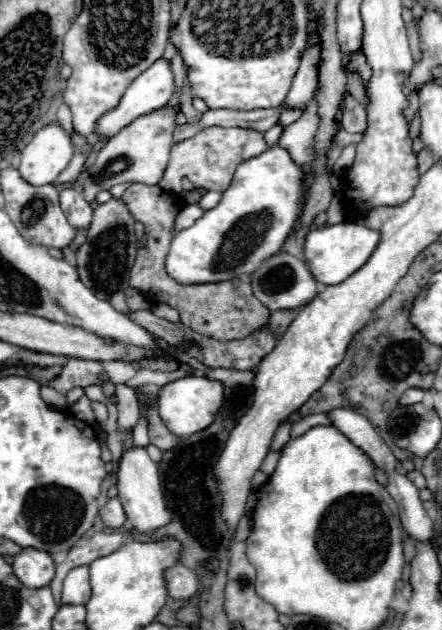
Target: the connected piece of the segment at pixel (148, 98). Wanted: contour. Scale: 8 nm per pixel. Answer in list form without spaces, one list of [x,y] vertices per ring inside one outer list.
[[[159,58],[151,68],[147,68],[141,76],[137,76],[131,82],[131,86],[127,88],[127,92],[121,98],[121,104],[115,110],[111,110],[111,112],[107,112],[105,116],[99,118],[99,122],[97,122],[97,136],[113,136],[121,128],[131,124],[131,120],[139,118],[139,116],[145,116],[147,112],[155,112],[155,110],[167,106],[167,102],[173,96],[173,88],[175,88],[175,82],[173,82],[171,62],[165,60],[165,58]]]

